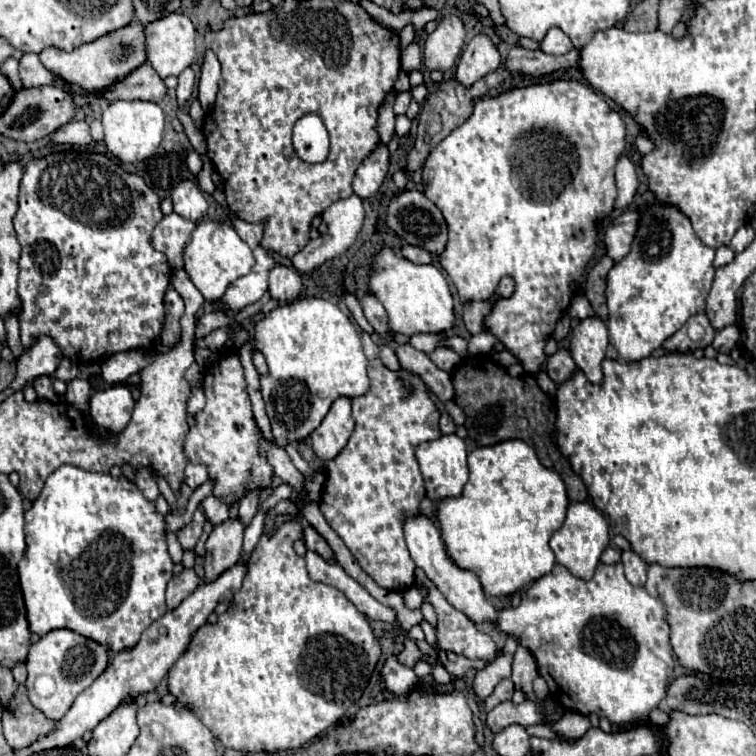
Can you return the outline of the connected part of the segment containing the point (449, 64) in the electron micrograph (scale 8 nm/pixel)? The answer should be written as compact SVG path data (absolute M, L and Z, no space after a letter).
M456 15L444 17L438 23L436 31L426 37L424 65L430 71L434 69L440 69L444 73L450 71L464 47L464 39L466 39L466 33L464 33L462 21Z

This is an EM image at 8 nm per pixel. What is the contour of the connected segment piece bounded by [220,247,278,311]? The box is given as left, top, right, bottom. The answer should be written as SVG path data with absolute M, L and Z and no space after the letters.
M256 247L254 249L254 267L250 269L248 275L238 277L224 293L222 297L222 305L224 309L230 311L242 311L246 305L256 303L258 299L262 299L262 295L268 291L268 273L270 267L274 267L274 263L278 263L274 251L266 251L264 247Z

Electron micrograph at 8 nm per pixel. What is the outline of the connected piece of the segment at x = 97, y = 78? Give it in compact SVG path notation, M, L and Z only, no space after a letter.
M132 21L128 27L122 27L118 31L112 31L92 43L80 45L76 51L66 53L56 47L46 47L40 51L40 61L46 69L50 69L54 75L66 79L72 87L78 87L92 95L94 91L104 91L118 79L124 79L130 71L140 67L146 61L146 49L144 49L144 25L138 21Z

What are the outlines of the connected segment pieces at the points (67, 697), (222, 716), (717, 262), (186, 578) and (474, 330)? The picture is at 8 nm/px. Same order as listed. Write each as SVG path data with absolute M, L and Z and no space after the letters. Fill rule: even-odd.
M56 629L46 633L40 641L30 647L26 669L28 669L28 695L30 701L50 719L58 721L66 711L72 707L74 699L92 685L92 681L106 669L108 665L108 651L70 629ZM46 689L46 691L42 691Z
M286 499L286 501L280 501L274 509L268 511L266 515L266 521L264 521L264 533L250 557L250 563L248 563L248 573L246 573L246 579L242 583L242 589L234 595L230 607L226 613L218 615L218 621L216 625L202 625L188 651L182 653L182 657L174 663L174 667L170 669L168 673L168 689L172 695L178 697L178 703L176 707L184 707L186 703L190 703L190 707L194 709L194 713L198 715L198 719L204 721L204 725L216 735L216 739L220 743L224 743L226 747L232 747L232 749L238 749L242 753L272 753L272 751L292 751L292 749L300 749L302 745L306 745L308 741L316 739L318 735L324 733L324 729L336 725L336 721L360 699L364 687L368 685L368 679L380 659L380 645L378 645L378 639L374 637L374 631L368 623L368 619L346 599L346 595L342 591L338 591L336 587L330 587L330 585L324 585L324 583L316 583L308 577L308 571L306 571L306 561L302 557L296 555L294 551L294 541L302 539L304 535L304 527L302 527L302 519L300 519L300 513L298 513L298 507L292 499ZM278 515L290 515L294 519L290 521L284 521L282 525L276 527L276 517Z
M722 245L722 247L718 247L716 249L716 257L714 257L714 269L720 269L720 267L724 267L726 263L732 263L734 261L734 251L730 249L730 247L726 247L726 245Z
M184 569L180 575L172 577L172 581L168 583L168 589L166 589L168 609L178 607L188 595L192 595L196 591L198 583L200 583L200 577L194 573L194 569Z
M474 301L464 305L464 327L470 335L478 335L482 331L482 319L490 311L490 303Z

